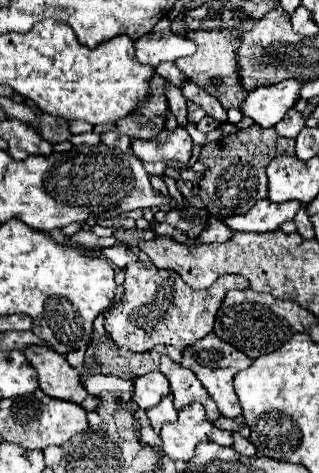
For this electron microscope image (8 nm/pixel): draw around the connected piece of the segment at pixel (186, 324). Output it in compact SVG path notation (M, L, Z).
M140 260L134 264L128 264L124 272L126 272L124 288L126 292L130 292L130 298L140 298L140 296L132 296L132 292L136 286L140 286L138 282L142 282L146 274L150 276L148 302L140 302L140 300L120 302L120 306L106 312L106 318L104 318L104 328L112 336L112 340L118 346L126 346L132 352L146 352L146 350L152 350L154 346L174 346L178 350L190 346L192 342L212 332L216 312L226 292L232 288L236 290L248 288L248 280L242 276L222 276L208 290L194 290L174 270L158 270L152 262L144 264Z

